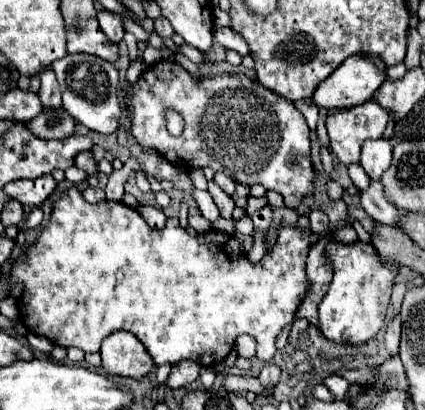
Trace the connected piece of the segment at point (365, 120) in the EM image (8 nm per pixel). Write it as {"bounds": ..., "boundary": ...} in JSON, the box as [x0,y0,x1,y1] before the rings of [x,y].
{"bounds":[326,101,388,165],"boundary":[[[368,101],[352,109],[340,109],[326,119],[330,135],[330,151],[344,165],[360,161],[360,149],[366,139],[380,139],[386,125],[388,113],[376,103]]]}

